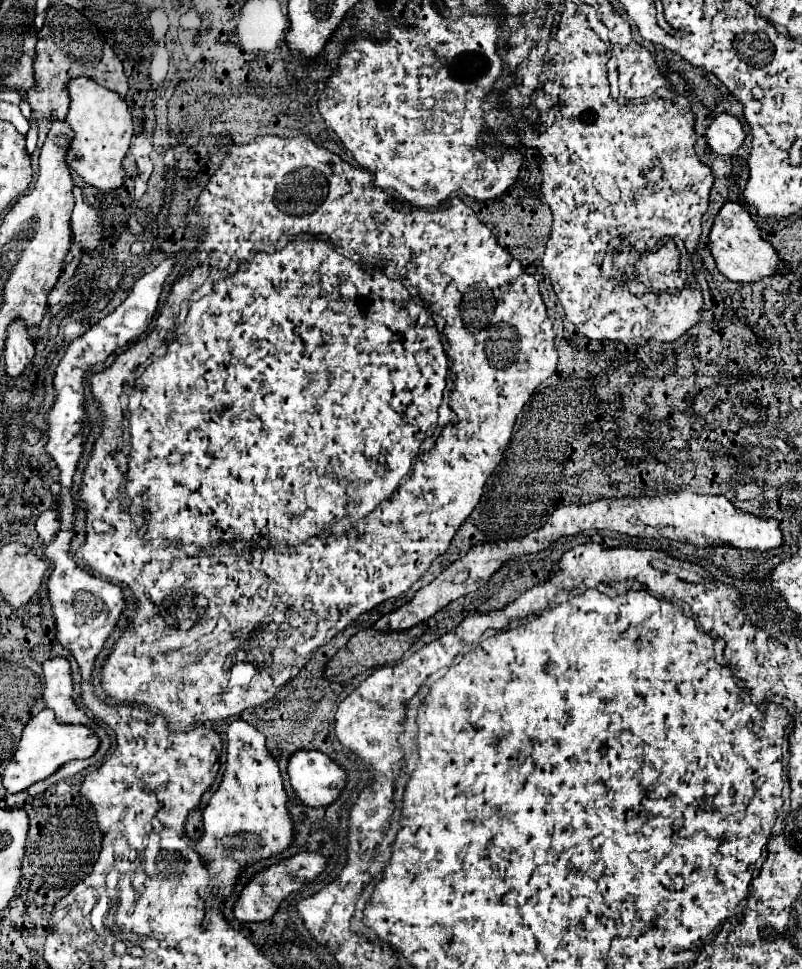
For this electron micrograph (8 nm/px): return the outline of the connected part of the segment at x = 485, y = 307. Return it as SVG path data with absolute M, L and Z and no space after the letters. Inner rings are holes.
M268 135L268 137L258 137L258 139L256 139L256 141L252 141L252 143L250 143L250 145L232 145L232 147L230 147L230 149L228 149L228 159L226 159L226 161L224 161L224 163L222 163L222 167L220 167L220 169L218 169L218 171L216 171L216 173L214 173L214 175L212 175L212 179L210 179L210 183L208 183L208 185L206 185L206 187L204 187L204 191L202 191L202 193L200 193L200 197L198 197L198 203L196 203L196 206L195 206L195 207L194 207L194 209L193 209L193 211L194 211L194 212L190 212L190 213L188 213L188 214L187 214L187 216L188 216L188 218L189 218L189 219L190 219L190 228L192 228L192 229L196 229L196 228L198 228L198 229L199 229L199 230L204 230L204 231L205 231L205 236L204 236L204 238L203 238L203 240L202 240L202 241L200 241L200 242L199 242L199 243L200 243L200 244L203 244L203 243L208 243L208 247L210 247L210 251L206 251L206 253L210 253L210 255L212 255L212 259L213 259L213 261L212 261L212 262L210 262L210 263L209 263L209 265L203 265L203 266L198 266L198 267L196 267L196 268L195 268L195 269L194 269L194 270L192 270L192 271L189 271L189 272L186 272L186 273L185 273L185 274L184 274L184 275L183 275L183 276L181 276L181 277L180 277L180 278L179 278L179 279L177 279L177 280L176 280L176 281L179 281L179 282L173 282L173 283L172 283L172 287L171 287L171 290L170 290L170 291L169 291L169 294L168 294L168 298L167 298L167 301L166 301L166 302L165 302L165 305L164 305L164 307L165 307L165 308L169 308L169 309L170 309L170 311L171 311L171 312L170 312L170 313L169 313L169 314L167 314L167 313L166 313L166 314L165 314L165 327L164 327L164 325L162 325L162 326L160 326L160 328L159 328L159 327L158 327L158 326L157 326L157 328L155 328L155 329L154 329L154 330L153 330L153 331L151 331L151 333L150 333L150 335L147 335L147 336L146 336L146 337L145 337L145 338L142 338L142 341L138 341L138 343L131 343L131 345L130 345L130 346L129 346L129 347L130 347L130 349L128 349L128 351L124 351L124 353L122 353L122 355L118 355L118 359L116 359L116 363L114 363L114 365L112 365L112 367L109 367L109 368L107 368L107 369L105 369L105 370L104 370L104 371L102 371L102 372L99 372L99 373L96 373L96 374L92 374L92 375L91 375L91 376L89 376L89 385L90 385L90 389L91 389L91 393L94 393L94 397L96 397L96 399L98 399L98 401L102 401L102 403L100 403L100 405L102 405L102 415L104 415L104 431L102 431L102 437L100 437L100 439L102 439L102 441L100 441L100 439L98 439L98 441L96 441L96 443L94 443L94 451L92 451L92 455L90 455L90 461L88 461L88 467L86 467L86 471L84 471L84 485L82 485L82 489L80 489L80 499L82 499L82 501L84 501L84 503L86 503L86 513L88 513L88 521L86 521L86 543L84 543L84 545L82 545L82 549L80 549L80 551L78 551L78 553L76 553L76 555L78 555L78 557L80 557L80 559L82 559L82 561L84 561L84 563L86 563L86 565L88 565L88 567L90 567L90 569L92 569L92 571L94 571L94 573L100 573L100 575L104 575L104 577L108 577L108 579L110 579L110 581L114 581L114 583L122 583L122 585L123 585L123 587L128 587L128 589L130 589L130 590L132 590L132 592L133 592L133 593L134 593L134 595L135 595L135 597L136 597L136 599L137 599L137 608L136 608L136 612L135 612L135 616L134 616L134 619L133 619L133 624L132 624L132 626L130 626L130 629L129 629L129 628L127 628L127 630L126 630L126 631L125 631L125 632L124 632L124 635L122 635L122 637L120 637L120 641L118 641L118 643L116 643L116 649L113 649L113 651L112 651L112 653L111 653L111 654L110 654L110 655L109 655L109 656L108 656L108 659L106 659L106 663L104 663L104 667L102 667L102 687L104 687L104 691L106 691L106 693L108 693L108 695L110 695L110 697L112 697L112 699L114 699L114 701L120 701L120 705L124 705L124 703L128 703L128 705L130 705L130 703L132 703L132 705L144 705L144 707L150 707L150 709L154 709L154 711L156 711L156 709L158 709L158 713L162 713L162 715L164 715L164 717L166 717L166 719L168 719L168 721L170 721L170 725L172 725L172 729L190 729L190 727L194 727L194 725L196 725L196 723L204 723L204 721L212 721L212 719L226 719L226 717L234 717L234 715L240 715L240 713L242 713L242 711L244 711L244 709L248 709L248 707L256 707L256 705L262 705L262 703L266 703L266 701L270 701L270 699L272 699L272 697L274 697L274 695L276 695L276 688L278 688L278 691L280 691L280 689L282 689L282 686L284 686L284 685L286 685L286 683L288 683L288 682L289 682L289 681L292 681L292 679L294 679L294 678L295 678L295 677L296 677L296 676L297 676L297 675L298 675L298 673L299 673L299 672L300 672L300 670L301 670L301 669L302 669L302 668L303 668L303 667L304 667L304 666L305 666L305 665L306 665L306 664L307 664L307 663L308 663L308 661L309 661L309 660L310 660L310 659L311 659L311 658L312 658L312 657L313 657L313 655L314 655L314 653L315 653L315 652L316 652L316 651L317 651L317 650L318 650L318 649L319 649L319 648L320 648L320 647L321 647L321 646L323 646L323 645L325 645L325 644L326 644L326 643L328 643L328 642L329 642L329 640L330 640L330 637L331 637L331 638L332 638L332 637L334 637L334 635L336 635L336 633L340 633L340 631L344 631L344 627L346 627L346 625L350 625L350 623L352 623L352 621L356 621L356 619L358 619L358 617L360 617L360 615L362 615L362 613L366 613L366 611L370 611L370 609L374 609L374 607L376 607L376 605L380 605L380 603L382 603L382 601L386 601L386 599L392 599L392 597L398 597L398 595L402 595L402 593L406 593L406 591L408 591L408 589L410 589L410 587L412 587L412 585L414 585L414 583L416 583L416 581L418 581L418 579L420 579L420 577L422 577L422 575L424 575L424 571L426 571L426 569L428 569L428 567L430 567L430 563L432 563L432 561L434 561L434 559L436 559L436 557L438 557L438 555L442 555L442 553L444 553L444 551L446 551L446 549L448 549L448 545L450 545L450 541L452 541L452 537L454 537L454 533L456 533L456 531L458 531L458 527L460 527L460 525L462 525L462 523L464 523L464 521L465 521L465 520L466 520L466 519L468 519L468 517L469 517L469 516L470 516L470 514L471 514L471 513L472 513L472 511L473 511L473 510L474 510L474 508L475 508L475 507L476 507L476 506L477 506L477 504L478 504L478 501L480 501L480 497L482 497L482 491L484 491L484 485L486 485L486 481L488 481L488 479L490 479L490 475L492 475L492 473L494 473L494 469L496 469L496 467L498 467L498 463L500 463L500 461L502 461L502 453L504 453L504 449L506 449L506 445L508 445L508 441L510 441L510 437L512 437L512 427L514 427L514 421L516 421L516 415L518 415L518 413L520 413L520 411L522 411L522 407L524 407L524 403L526 403L526 401L528 401L528 399L530 399L530 395L532 395L532 393L534 393L534 389L536 389L536 387L538 387L538 385L540 385L540 383L542 383L542 381L546 381L546 379L548 379L548 377L550 377L550 375L552 375L552 373L554 373L554 371L556 371L556 363L558 363L558 353L556 353L556 349L554 349L554 331L552 331L552 321L550 321L550 319L548 319L548 315L546 315L546 307L544 307L544 301L542 301L542 297L540 297L540 291L538 291L538 281L536 281L536 279L534 279L534 277L532 277L532 275L528 275L528 273L526 273L526 271L524 271L524 267L522 267L522 265L520 265L520 261L516 261L516 259L514 259L514 257L512 257L512 255L510 255L510 253L508 253L508 251L506 251L506 249L502 249L502 247L500 247L500 245L498 245L498 243L496 243L496 237L494 237L494 235L492 235L492 231L490 231L490 229L488 229L488 227L486 227L486 225L484 225L484 223L480 223L480 221L478 221L478 219L476 219L476 215L474 215L474 211L472 211L472 209L470 209L470 207L468 207L468 205L464 205L464 203L462 203L462 201L460 201L460 199L454 199L454 201L450 201L450 203L448 203L448 205L446 205L446 207L434 207L434 209L415 209L415 208L414 208L414 205L410 205L410 203L406 203L406 201L398 201L398 199L394 199L394 197L392 197L392 201L390 201L390 199L388 199L388 193L386 193L386 191L382 191L382 189L378 189L378 187L374 187L374 183L372 183L372 175L370 175L370 173L368 173L368 171L364 171L364 169L354 169L354 167L350 167L350 165L348 165L348 163L346 163L346 161L342 161L342 159L340 159L340 157L338 157L338 155L336 155L336 153L330 153L330 151L328 151L328 149L322 149L322 147L318 147L318 145L316 145L316 143L312 143L312 141L310 141L310 139L308 139L308 137L302 137L302 135L300 135L300 137L294 137L294 139L280 139L280 137L270 137L270 135ZM294 235L310 235L310 237L312 237L312 239L320 239L320 241L290 241L290 243L288 243L288 245L286 245L286 247L284 247L284 249L282 249L282 251L278 251L278 253L272 253L272 255L268 255L268 253L256 253L256 257L254 257L254 261L252 261L252 263L244 263L244 261L246 261L246 259L250 259L250 249L252 249L252 243L276 243L276 241L278 241L278 239L280 239L280 237L288 237L288 239L290 239L290 237L294 237ZM322 239L326 239L326 241L330 241L330 243L332 243L332 245L334 245L334 247L337 247L337 248L339 248L339 249L344 249L344 251L345 251L345 254L343 254L343 255L340 255L340 253L338 253L338 251L334 251L334 247L330 247L330 243L326 243L326 241L322 241ZM354 262L356 262L356 263L358 263L358 264L359 264L359 265L363 265L363 266L364 266L364 267L365 267L365 268L366 268L366 267L367 267L367 268L371 268L371 269L372 269L372 268L375 268L375 269L380 269L380 271L364 271L364 269L362 269L362 267L358 267L358 265L356 265L356 263L354 263ZM231 263L238 263L238 265L242 265L242 263L244 263L244 265L242 265L242 267L240 267L240 269L238 269L238 271L236 271L236 273L234 273L234 275L226 275L226 277L224 277L224 279L220 279L220 281L216 281L216 283L214 283L214 291L212 291L212 293L210 293L210 295L208 295L208 297L202 297L202 299L200 299L200 301L196 301L196 303L192 303L192 305L190 305L190 311L188 311L188 317L186 317L186 323L184 323L184 325L178 325L178 329L176 329L176 333L174 333L174 337L176 337L176 339L174 339L174 341L171 341L171 340L172 340L172 332L173 332L173 331L174 331L174 330L175 330L175 320L176 320L176 318L177 318L177 316L178 316L178 314L179 314L179 312L180 312L180 306L181 306L181 303L182 303L182 301L184 301L184 300L186 300L186 299L187 299L187 298L189 298L189 297L190 297L190 295L191 295L191 294L192 294L192 292L193 292L193 291L194 291L194 290L195 290L195 289L196 289L196 287L194 287L194 286L196 286L196 284L195 284L195 283L196 283L196 282L198 282L198 281L199 281L199 278L198 278L198 276L197 276L197 274L198 274L198 275L199 275L199 271L200 271L200 276L202 276L202 277L203 277L203 278L206 278L206 279L207 279L207 278L208 278L208 276L210 276L210 272L211 272L211 270L212 270L212 268L214 268L214 267L216 267L216 268L218 268L218 269L223 269L223 270L224 270L224 271L225 271L225 272L227 272L227 270L228 270L228 269L229 269L229 267L230 267L230 264L231 264ZM388 265L394 265L394 267L396 267L396 275L400 275L400 277L402 277L402 279L406 279L406 283L408 283L408 285L412 285L412 287L416 287L416 289L418 289L418 293L420 293L420 299L422 299L422 301L424 301L424 303L426 303L426 305L428 305L428 307L430 307L430 309L432 309L432 313L438 313L438 315L440 315L440 316L438 316L438 317L439 317L439 318L435 318L435 320L436 320L436 325L441 325L441 324L442 324L442 323L444 323L444 329L442 329L442 335L444 335L444 337L446 337L446 341L448 341L448 347L446 347L446 353L448 353L448 355L450 355L450 361L452 361L452 365L450 365L450 373L452 373L452 375L454 375L454 385L453 385L453 381L451 381L451 384L452 384L452 387L453 387L453 388L454 388L454 389L452 389L452 388L449 388L449 381L448 381L448 382L447 382L447 384L446 384L446 377L448 377L448 378L449 378L449 376L448 376L448 363L450 363L450 361L448 361L448 357L446 357L446 353L444 353L444 347L442 347L442 341L440 341L440 333L438 333L438 329L436 329L436 325L434 325L434 319L432 319L432 315L430 315L430 311L426 311L426 309L427 309L427 308L428 308L428 307L427 307L427 306L424 306L424 307L425 307L425 309L424 309L424 307L422 307L422 301L420 301L420 299L414 299L414 297L410 297L410 295L408 295L408 291L406 291L406 289L404 289L404 287L402 287L402 285L400 285L400 281L392 281L392 279L388 279L388 277L386 277L386 275L382 275L382 271L384 271L384 269L386 269L386 267L388 267ZM162 343L168 343L168 353L166 353L166 357L164 357L164 359L158 359L158 361L154 361L154 363L152 363L152 365L148 365L148 369L146 369L146 371L144 371L144 375L142 375L142 377L138 377L138 379L136 379L136 387L134 387L134 391L132 391L132 395L130 395L130 409L128 409L128 423L130 423L130 433L132 433L132 451L130 451L130 457L128 457L128 471L126 471L126 491L128 491L128 495L130 495L130 503L132 503L132 505L136 505L136 507L140 507L140 509L142 509L142 513L144 513L144 515L146 515L146 519L144 519L144 515L132 515L132 513L130 513L130 511L128 511L128 505L126 505L126 503L122 503L122 489L124 489L124 481L122 481L122 471L120 471L120 469L118 469L118 463L116 463L116 461L114 461L114 453L116 453L116 451L118 451L118 449L120 449L120 445L122 445L122 433L116 433L116 427L122 427L122 425L124 425L124 409L126 409L126 391L128 391L128 389L130 389L130 387L132 387L132 383L134 383L134 371L136 371L136 367L140 367L140 365L144 365L144 363L146 363L146 359L148 359L148 357L152 357L152 355L154 355L154 353L156 353L156 349L158 349L158 347L160 347L160 345L162 345ZM442 391L447 391L447 392L448 392L448 394L449 394L449 393L450 393L450 407L449 407L449 404L448 404L448 398L447 398L447 399L445 399L445 398L444 398L444 399L443 399L443 401L442 401L442 397L444 397L444 393L442 393ZM306 483L312 483L312 487L310 487L310 489L308 489L308 487L306 487ZM266 537L268 537L268 539L272 539L272 543L260 543L260 541L262 541L262 539L266 539ZM236 541L244 541L244 543L248 543L248 541L252 541L252 543L254 543L254 545L258 545L258 543L260 543L260 547L232 547L232 546L230 546L230 545L229 545L229 544L226 544L226 543L236 543ZM236 653L250 653L250 655L248 655L248 659L234 659L234 655L236 655Z

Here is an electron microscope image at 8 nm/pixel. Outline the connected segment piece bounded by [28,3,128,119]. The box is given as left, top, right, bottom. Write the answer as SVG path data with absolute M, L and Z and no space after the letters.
M58 3L48 11L46 23L42 31L38 33L38 45L36 45L36 61L34 61L34 73L36 73L36 87L28 91L28 103L32 111L38 115L56 115L58 119L66 119L66 111L70 107L66 83L74 77L90 77L98 85L116 91L118 95L126 95L128 91L128 79L124 75L120 59L114 55L112 47L106 45L98 29L76 9Z

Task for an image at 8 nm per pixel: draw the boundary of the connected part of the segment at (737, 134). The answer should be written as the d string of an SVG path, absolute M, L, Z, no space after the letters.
M728 113L716 115L706 131L706 141L710 149L726 157L732 157L740 149L740 145L744 143L744 137L746 135L744 135L742 123Z

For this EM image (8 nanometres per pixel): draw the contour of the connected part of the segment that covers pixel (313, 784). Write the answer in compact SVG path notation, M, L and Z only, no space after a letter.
M296 751L288 765L296 795L310 807L328 807L344 791L348 775L322 751Z

